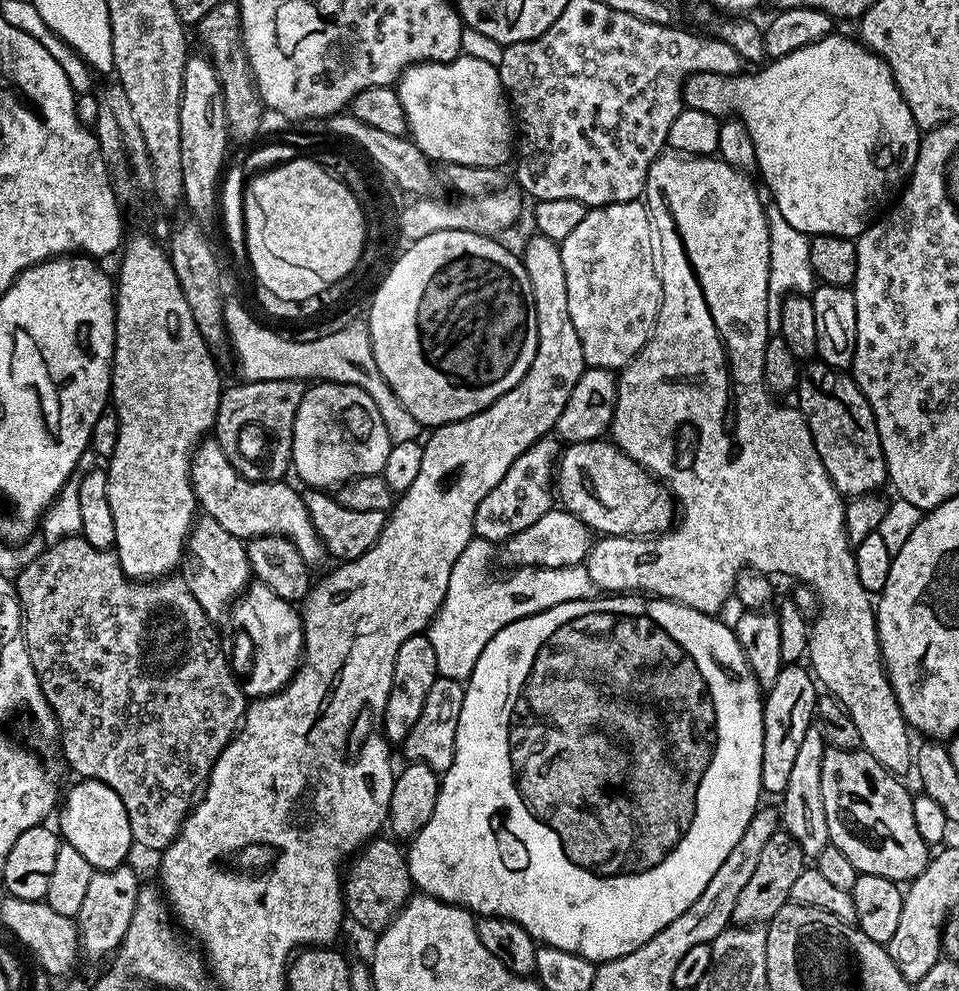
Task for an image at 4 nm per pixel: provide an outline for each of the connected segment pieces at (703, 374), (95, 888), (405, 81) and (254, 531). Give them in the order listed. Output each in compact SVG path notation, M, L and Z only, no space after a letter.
M662 154L653 162L648 171L648 177L644 183L643 199L648 205L648 212L652 215L652 227L654 229L655 239L658 241L658 267L660 269L660 281L662 282L662 294L664 299L660 302L660 309L658 310L658 318L656 324L652 327L652 333L650 338L646 342L646 346L642 346L642 350L638 355L630 361L626 367L619 373L616 381L616 405L614 406L614 414L612 415L612 426L610 429L610 440L616 444L626 455L634 460L645 469L646 472L651 473L660 483L672 493L675 503L678 505L678 523L671 530L663 532L660 535L653 535L647 538L637 538L634 536L606 536L601 535L599 539L593 543L592 548L588 552L588 559L586 561L586 567L593 585L601 593L604 594L647 594L652 598L659 598L662 600L673 600L675 604L681 604L682 606L690 606L694 610L699 612L707 612L709 614L719 613L719 608L723 606L727 600L733 599L736 590L736 579L738 574L746 568L752 568L755 572L763 572L765 574L773 574L777 572L780 576L793 576L792 580L808 584L814 590L814 594L818 598L820 607L817 611L815 620L811 621L810 631L808 633L808 654L806 657L807 663L810 665L810 671L818 681L819 687L824 688L841 704L842 707L848 711L848 716L852 719L852 724L856 727L856 736L859 747L863 751L868 752L874 758L878 758L878 762L882 762L882 766L886 766L886 770L893 774L904 774L904 772L913 767L914 764L914 743L908 735L910 735L910 729L908 724L904 720L902 710L898 706L896 701L896 695L894 690L890 686L888 681L888 672L884 669L884 660L880 656L880 643L878 642L878 630L876 629L876 609L874 607L873 597L862 586L862 582L858 582L858 566L856 565L856 554L853 545L848 543L848 535L846 534L846 526L844 525L844 510L846 507L845 497L841 496L840 492L834 486L834 482L830 478L830 474L826 474L826 466L822 464L822 458L818 456L818 451L815 450L814 440L811 438L811 432L808 429L807 422L804 419L803 413L796 406L787 408L784 404L775 404L773 393L769 392L768 388L764 384L764 371L762 370L762 358L764 357L764 351L768 345L768 338L770 335L770 325L768 323L768 279L770 278L770 232L768 230L768 213L766 211L766 204L760 201L760 196L756 193L756 188L752 185L753 177L743 172L736 171L735 168L731 168L725 160L719 158L713 158L711 156L681 156L679 154Z
M121 866L109 872L93 871L78 917L80 943L87 951L89 948L90 951L107 957L120 947L126 934L126 926L130 926L130 918L134 914L136 899L142 887L142 881L136 877L135 870L128 867Z
M463 54L445 64L412 64L402 73L395 89L408 123L407 135L429 160L440 164L499 168L513 159L514 117L497 65L478 62L478 58Z
M205 438L197 444L192 452L190 466L190 482L196 495L196 503L203 515L214 518L230 534L239 540L250 541L256 536L285 536L292 540L307 562L309 569L317 570L324 563L329 563L330 557L324 544L310 522L310 516L304 505L303 495L288 485L288 482L271 480L247 480L234 470L230 458L226 458L226 450L214 438Z

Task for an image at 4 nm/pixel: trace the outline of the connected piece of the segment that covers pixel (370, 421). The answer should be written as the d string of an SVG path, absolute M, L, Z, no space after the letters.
M316 382L305 391L292 423L292 468L308 483L309 489L316 490L325 486L332 490L349 480L374 475L378 470L383 470L386 466L386 454L390 454L392 445L386 422L382 422L382 414L378 414L378 406L374 406L374 398L370 398L366 390L353 384Z

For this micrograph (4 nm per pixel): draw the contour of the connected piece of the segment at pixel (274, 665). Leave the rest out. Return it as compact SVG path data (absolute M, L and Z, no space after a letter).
M259 582L249 583L243 593L232 601L230 617L248 635L252 643L252 665L248 677L243 677L245 697L273 696L282 691L296 675L304 655L304 622L293 601L278 598L270 586Z

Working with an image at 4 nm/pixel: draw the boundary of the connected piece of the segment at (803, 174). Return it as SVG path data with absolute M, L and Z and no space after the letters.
M833 34L814 42L810 46L802 46L802 50L794 50L794 54L786 54L782 58L765 63L753 76L740 76L741 74L725 74L715 70L709 72L693 71L692 75L684 81L682 89L684 103L694 110L702 110L706 114L714 114L717 118L735 118L743 122L750 130L750 138L754 138L756 151L756 166L758 176L764 179L766 187L772 191L772 201L776 209L794 226L794 230L803 232L805 236L861 236L868 225L877 219L880 207L888 199L895 197L903 189L906 181L911 177L912 167L916 165L922 129L914 122L914 114L910 114L910 106L902 98L898 86L892 77L892 71L881 56L875 56L868 48L860 43L859 39L847 40L844 36Z

